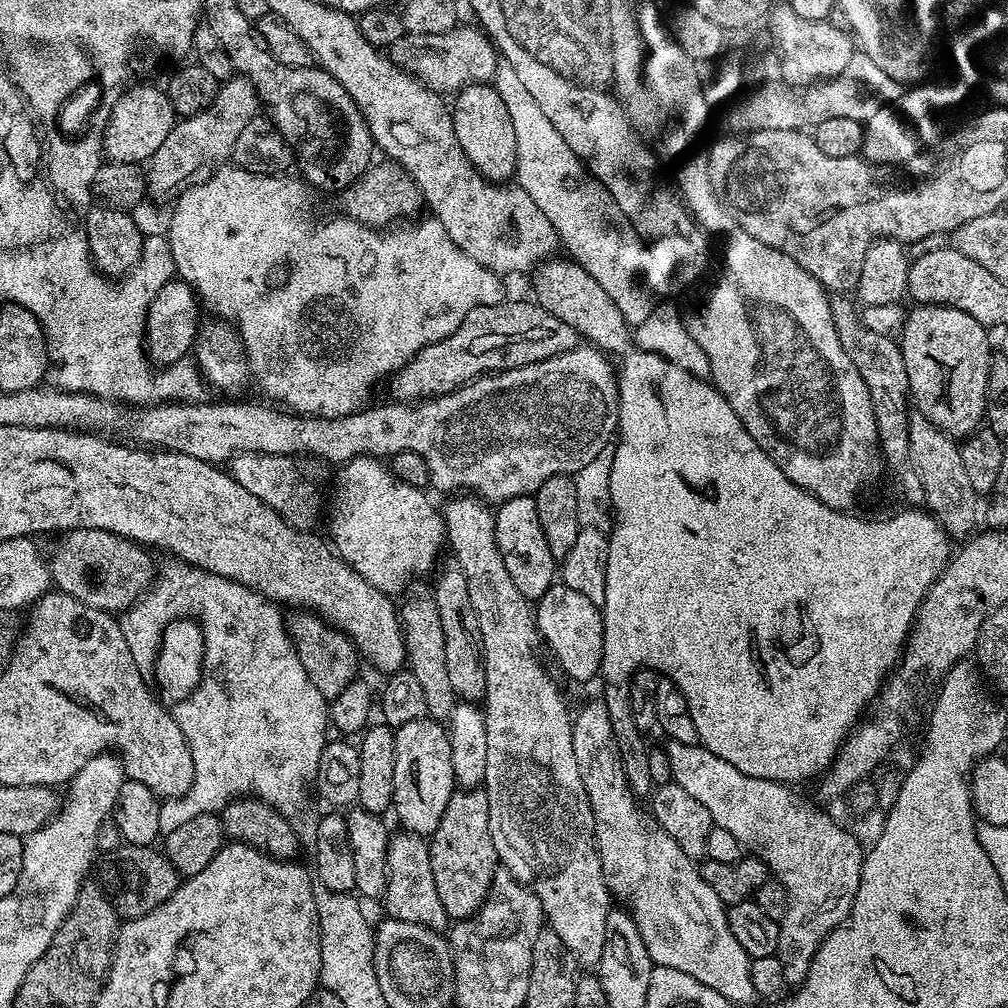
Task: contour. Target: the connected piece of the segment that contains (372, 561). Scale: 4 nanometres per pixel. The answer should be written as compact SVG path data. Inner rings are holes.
M355 456L353 460L339 465L337 472L340 473L337 476L335 473L334 476L336 493L333 496L331 493L330 496L330 504L332 500L330 540L336 555L358 574L362 574L366 582L389 594L402 591L415 576L424 576L428 571L431 573L441 559L440 551L445 551L446 533L441 509L435 508L428 501L429 493L423 488L415 488L399 480L392 475L391 467L383 459L375 456Z

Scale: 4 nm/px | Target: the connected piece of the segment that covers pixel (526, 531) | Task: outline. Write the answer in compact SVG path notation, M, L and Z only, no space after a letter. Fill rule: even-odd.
M535 495L515 496L504 500L494 512L496 518L496 541L500 547L502 558L506 562L506 570L510 570L510 578L514 578L514 586L530 602L536 602L551 587L558 576L558 561L550 554L550 546L546 546L546 534L542 534L542 522L538 522L538 506Z

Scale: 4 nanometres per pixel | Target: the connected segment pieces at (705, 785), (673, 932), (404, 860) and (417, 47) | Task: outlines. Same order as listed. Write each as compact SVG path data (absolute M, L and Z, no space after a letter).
M668 740L662 749L668 756L673 781L682 786L682 790L686 790L686 794L692 795L697 802L702 802L713 825L722 830L730 830L741 849L747 850L757 860L762 861L769 873L779 880L786 890L788 913L778 922L780 933L776 955L784 963L785 985L800 985L808 976L810 962L814 962L814 954L818 954L824 939L852 913L852 903L858 894L858 882L864 865L865 849L860 849L854 833L847 832L840 824L835 824L822 809L815 808L808 800L803 800L798 793L791 792L787 783L742 774L738 766L730 766L726 758L718 758L718 754L714 754L699 742L687 744Z
M592 700L589 704L581 706L580 713L575 713L572 721L574 758L578 758L578 770L586 786L590 810L594 814L596 849L600 851L600 861L609 893L625 900L623 903L627 911L632 913L638 926L638 934L642 934L642 942L646 942L646 950L655 967L682 970L690 974L690 978L722 994L722 998L726 998L734 1006L755 1001L757 994L754 982L750 982L752 957L746 954L746 950L742 950L738 938L730 934L728 908L720 901L718 894L714 894L714 890L706 886L699 867L689 856L682 854L678 842L674 842L674 838L670 838L670 834L666 834L666 830L658 826L651 811L644 809L643 812L640 809L641 801L633 794L622 770L617 735L618 729L612 725L612 716L602 701Z
M397 831L389 839L386 849L386 883L382 903L389 917L393 920L405 920L421 924L427 928L444 930L450 921L438 898L438 886L434 886L434 870L430 870L429 841L413 832Z
M457 26L442 34L405 32L398 42L387 49L386 55L402 71L411 72L428 88L441 94L455 94L467 84L473 84L481 78L495 77L496 74L496 45L479 27L468 27L472 26Z

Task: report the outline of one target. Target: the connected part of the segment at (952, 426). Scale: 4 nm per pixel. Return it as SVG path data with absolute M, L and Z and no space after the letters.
M916 304L907 313L904 331L898 337L902 362L906 362L906 378L911 403L919 415L924 416L938 430L953 438L971 436L981 427L986 413L986 378L990 374L990 362L994 344L988 341L989 329L979 324L970 314L941 304Z

